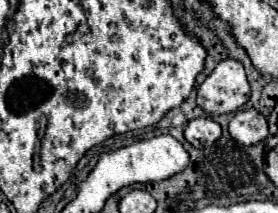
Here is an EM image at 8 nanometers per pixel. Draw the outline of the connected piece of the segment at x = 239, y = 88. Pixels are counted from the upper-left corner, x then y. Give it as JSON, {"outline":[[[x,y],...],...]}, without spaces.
{"outline":[[[224,59],[198,87],[196,103],[208,115],[238,111],[250,97],[244,67],[234,59]]]}

